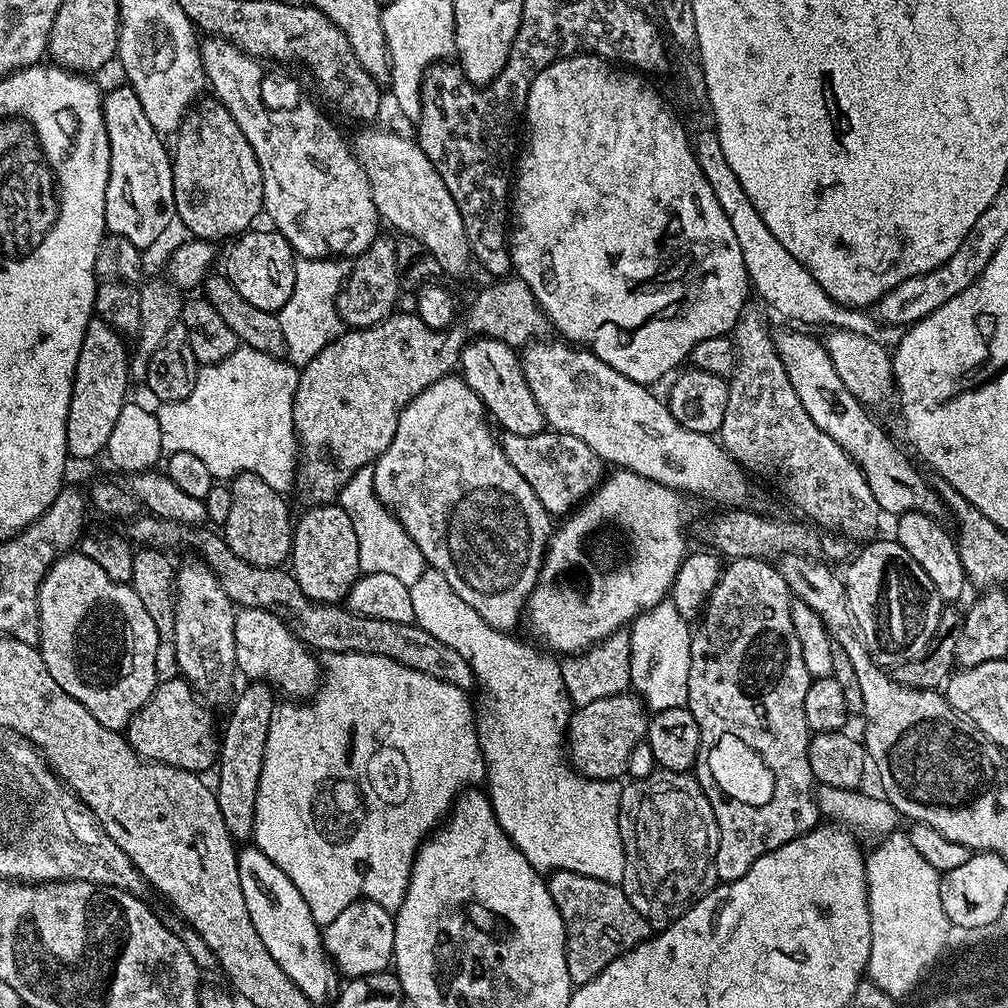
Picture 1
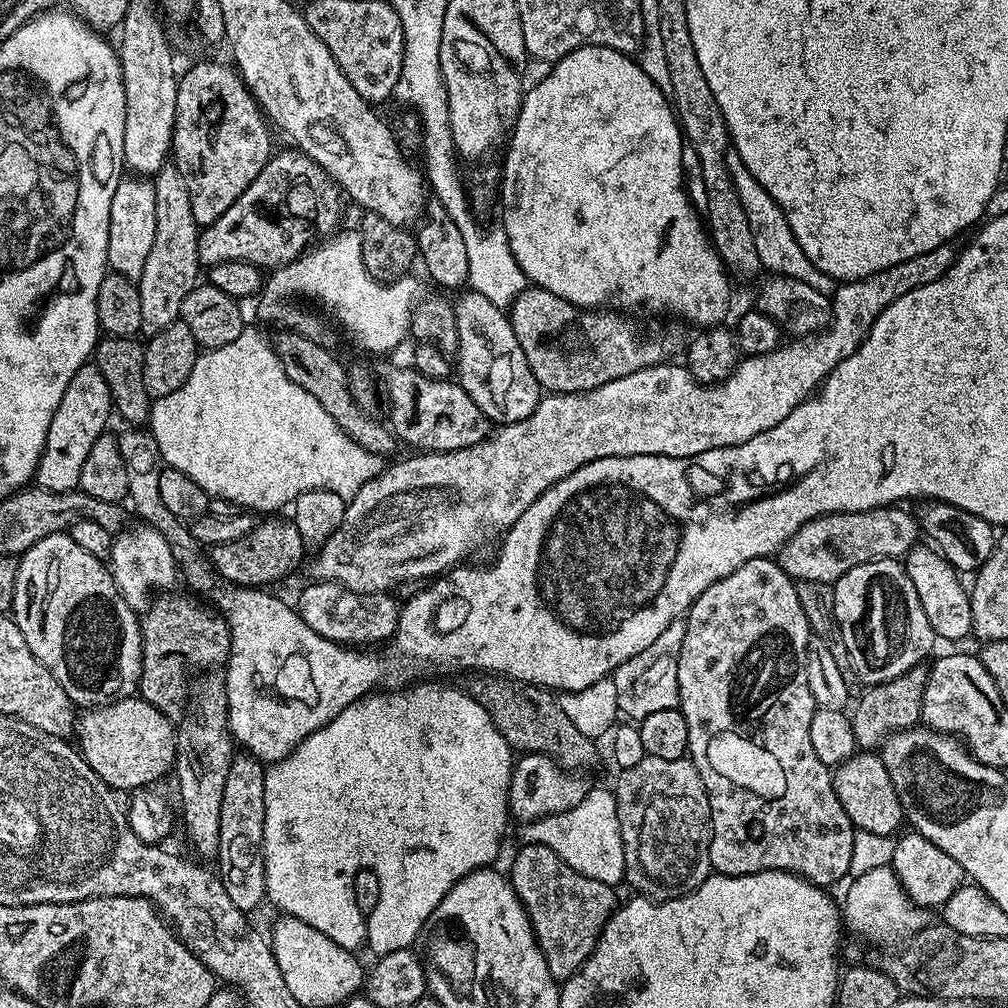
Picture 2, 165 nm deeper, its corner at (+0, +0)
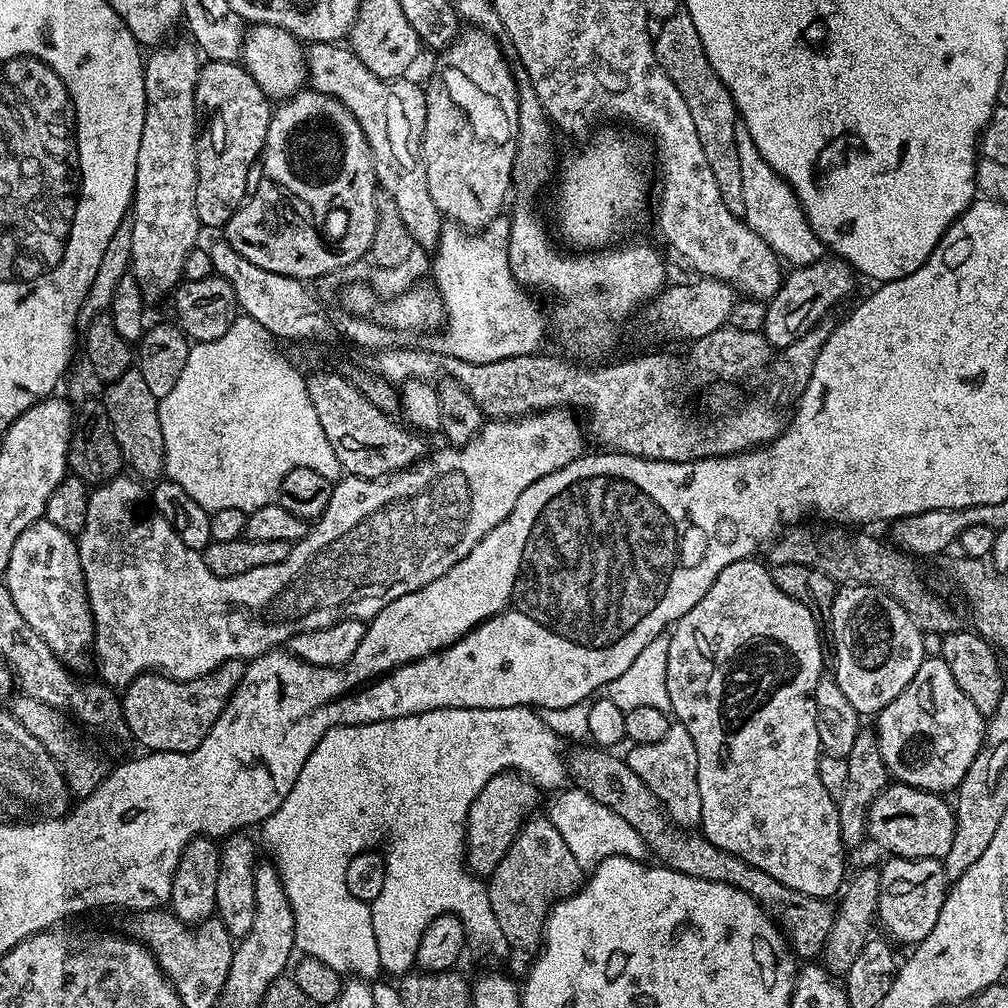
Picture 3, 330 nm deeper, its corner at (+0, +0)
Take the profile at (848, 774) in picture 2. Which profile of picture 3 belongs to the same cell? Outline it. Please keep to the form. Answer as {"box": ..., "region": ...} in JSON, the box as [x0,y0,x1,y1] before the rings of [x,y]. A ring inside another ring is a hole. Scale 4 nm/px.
{"box":[867,783,956,861],"region":[[[889,783],[881,790],[868,811],[867,839],[885,848],[893,857],[901,856],[917,860],[934,858],[943,861],[950,850],[956,833],[956,813],[943,795],[927,792],[914,786]]]}

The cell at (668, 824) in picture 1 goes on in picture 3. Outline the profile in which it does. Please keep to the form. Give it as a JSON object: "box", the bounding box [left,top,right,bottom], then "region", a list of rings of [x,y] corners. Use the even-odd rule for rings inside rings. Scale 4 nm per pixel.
{"box":[626,722,702,829],"region":[[[672,722],[658,742],[632,744],[629,749],[626,759],[630,770],[650,786],[652,793],[662,802],[668,819],[679,827],[695,829],[702,814],[702,794],[698,794],[698,754],[694,750],[690,730],[686,730],[684,724]]]}

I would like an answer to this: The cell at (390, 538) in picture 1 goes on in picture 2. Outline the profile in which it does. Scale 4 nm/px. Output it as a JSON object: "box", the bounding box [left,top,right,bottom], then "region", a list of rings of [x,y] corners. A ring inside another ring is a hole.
{"box":[148,326,386,514],"region":[[[252,326],[245,327],[244,332],[238,334],[234,342],[226,342],[226,346],[201,351],[194,362],[194,370],[190,370],[190,378],[186,378],[183,386],[174,390],[174,394],[153,399],[148,424],[158,442],[160,458],[167,467],[182,470],[186,478],[193,479],[202,486],[202,490],[206,490],[209,498],[229,500],[256,514],[275,513],[272,511],[279,504],[287,505],[301,492],[315,488],[330,490],[344,501],[350,501],[362,486],[366,486],[366,482],[386,467],[385,457],[362,450],[362,446],[358,446],[358,442],[354,442],[354,438],[345,434],[342,426],[326,414],[322,402],[318,402],[314,394],[306,394],[298,382],[290,382],[290,378],[286,378],[286,370],[282,370],[282,362],[278,362],[273,341],[269,337],[267,340]],[[280,428],[288,428],[281,440]],[[280,444],[292,452],[292,456],[284,456],[280,460]],[[280,468],[284,472],[296,472],[296,477],[291,480],[284,476],[280,480]]]}

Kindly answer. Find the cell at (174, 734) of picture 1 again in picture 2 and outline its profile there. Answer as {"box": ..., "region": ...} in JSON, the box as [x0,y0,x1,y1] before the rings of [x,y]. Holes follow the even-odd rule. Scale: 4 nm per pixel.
{"box":[74,695,176,794],"region":[[[139,695],[81,711],[74,725],[74,736],[80,739],[78,751],[90,770],[120,794],[155,785],[160,782],[156,780],[173,771],[176,762],[173,721]]]}

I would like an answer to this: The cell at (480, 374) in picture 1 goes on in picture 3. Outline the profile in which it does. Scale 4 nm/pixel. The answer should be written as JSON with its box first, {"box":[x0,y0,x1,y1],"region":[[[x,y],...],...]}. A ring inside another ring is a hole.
{"box":[306,42,446,249],"region":[[[312,42],[307,45],[306,80],[311,91],[340,100],[342,106],[354,114],[372,151],[377,185],[390,194],[390,198],[394,198],[398,214],[402,214],[402,222],[406,222],[406,230],[410,230],[416,245],[421,249],[435,249],[445,231],[446,220],[438,206],[434,206],[434,198],[430,198],[430,182],[426,180],[426,162],[422,150],[428,105],[425,89],[421,85],[419,88],[412,78],[378,78],[378,74],[366,70],[362,58],[358,58],[351,47],[340,42]]]}

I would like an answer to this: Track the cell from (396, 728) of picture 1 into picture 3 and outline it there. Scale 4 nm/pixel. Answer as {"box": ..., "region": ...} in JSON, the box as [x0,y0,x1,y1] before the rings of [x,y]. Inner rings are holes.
{"box":[262,706,569,980],"region":[[[528,706],[522,708],[443,708],[442,710],[426,710],[422,714],[410,714],[406,718],[390,718],[369,724],[337,724],[335,728],[331,728],[318,742],[318,746],[314,746],[310,758],[306,758],[298,774],[298,782],[294,782],[290,794],[286,794],[286,802],[282,802],[282,806],[278,806],[278,810],[274,810],[271,818],[264,821],[262,825],[264,844],[272,855],[269,856],[271,863],[276,865],[276,872],[280,876],[282,886],[286,890],[286,898],[290,902],[290,910],[294,914],[295,949],[305,957],[316,958],[341,974],[355,974],[361,979],[374,980],[380,976],[378,974],[381,965],[388,973],[398,978],[407,975],[415,967],[417,944],[426,926],[435,917],[452,912],[463,922],[465,943],[470,952],[490,954],[496,958],[509,955],[510,946],[506,942],[506,936],[499,929],[498,918],[494,915],[487,885],[483,879],[473,876],[473,873],[467,870],[466,837],[470,806],[474,798],[482,794],[482,786],[486,786],[490,778],[509,770],[523,770],[526,776],[534,778],[537,785],[545,789],[546,787],[559,789],[560,780],[569,779],[566,756],[563,751],[560,753],[560,745],[562,744],[557,735],[540,721],[539,711]],[[383,840],[386,840],[384,848],[382,847],[386,882],[378,898],[371,901],[369,905],[367,901],[357,900],[350,894],[346,885],[346,869],[359,852],[375,849],[380,846],[376,844],[382,843]]]}

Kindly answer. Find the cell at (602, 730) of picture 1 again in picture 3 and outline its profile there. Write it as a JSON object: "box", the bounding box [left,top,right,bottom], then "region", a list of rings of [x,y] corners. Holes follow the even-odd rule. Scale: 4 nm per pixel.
{"box":[466,770,541,878],"region":[[[516,770],[500,772],[486,786],[482,794],[474,798],[468,815],[468,835],[466,837],[467,870],[477,877],[487,878],[506,858],[514,838],[519,834],[525,820],[537,811],[540,804],[541,789],[528,776]]]}

